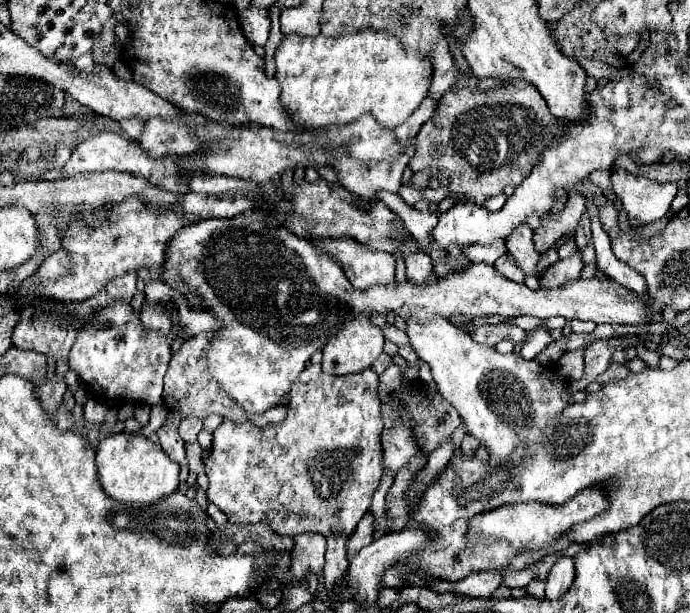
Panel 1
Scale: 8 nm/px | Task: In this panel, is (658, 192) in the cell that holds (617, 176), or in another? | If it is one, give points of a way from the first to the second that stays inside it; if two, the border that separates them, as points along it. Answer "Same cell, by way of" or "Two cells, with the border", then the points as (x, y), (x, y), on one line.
Same cell, by way of (637, 188)

